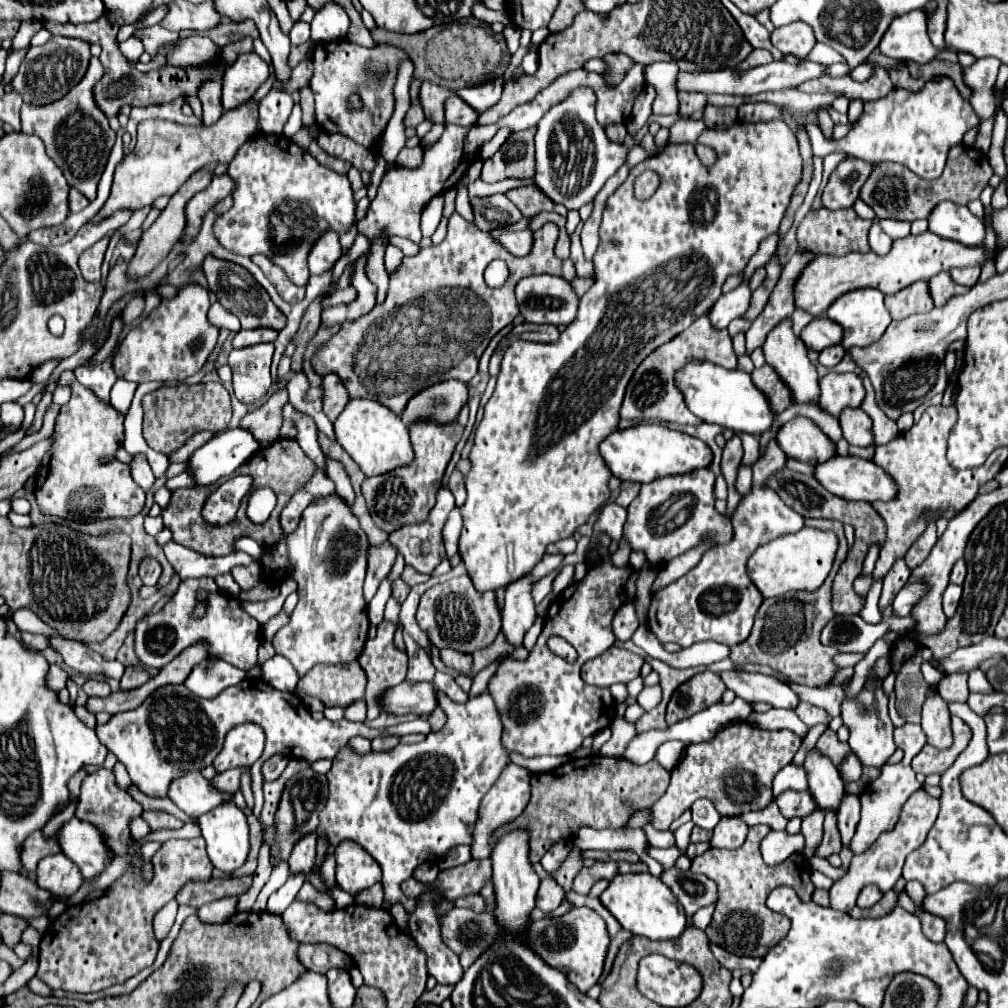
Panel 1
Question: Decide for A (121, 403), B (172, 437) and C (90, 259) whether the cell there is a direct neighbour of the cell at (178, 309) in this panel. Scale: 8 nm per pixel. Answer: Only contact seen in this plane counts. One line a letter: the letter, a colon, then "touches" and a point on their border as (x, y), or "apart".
A: touches (127, 380)
B: touches (175, 382)
C: apart

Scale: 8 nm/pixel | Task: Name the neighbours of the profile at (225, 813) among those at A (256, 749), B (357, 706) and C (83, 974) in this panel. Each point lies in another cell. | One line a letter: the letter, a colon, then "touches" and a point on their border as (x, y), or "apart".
A: apart
B: apart
C: touches (206, 852)

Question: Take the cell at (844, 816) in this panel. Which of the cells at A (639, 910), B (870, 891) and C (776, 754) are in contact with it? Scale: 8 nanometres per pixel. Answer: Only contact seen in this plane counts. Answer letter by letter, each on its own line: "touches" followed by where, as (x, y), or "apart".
A: apart
B: apart
C: apart

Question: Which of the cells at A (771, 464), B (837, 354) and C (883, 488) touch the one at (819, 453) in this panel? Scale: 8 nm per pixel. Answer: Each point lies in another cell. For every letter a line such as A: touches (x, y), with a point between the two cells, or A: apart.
A: touches (780, 447)
B: apart
C: touches (825, 460)

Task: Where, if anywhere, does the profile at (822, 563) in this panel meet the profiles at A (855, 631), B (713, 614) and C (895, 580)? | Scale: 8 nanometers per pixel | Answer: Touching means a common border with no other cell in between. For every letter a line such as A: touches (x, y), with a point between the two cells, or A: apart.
A: apart
B: touches (755, 550)
C: apart

